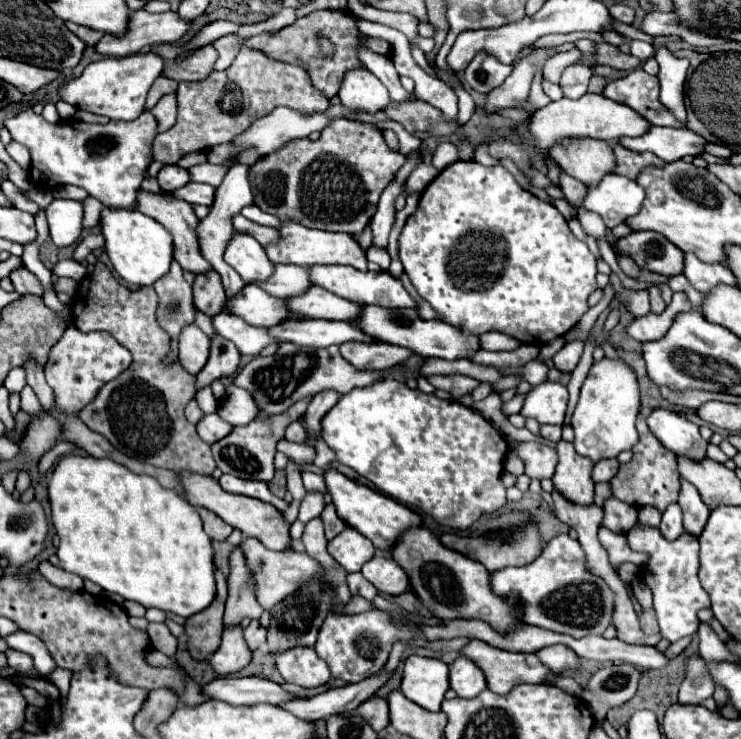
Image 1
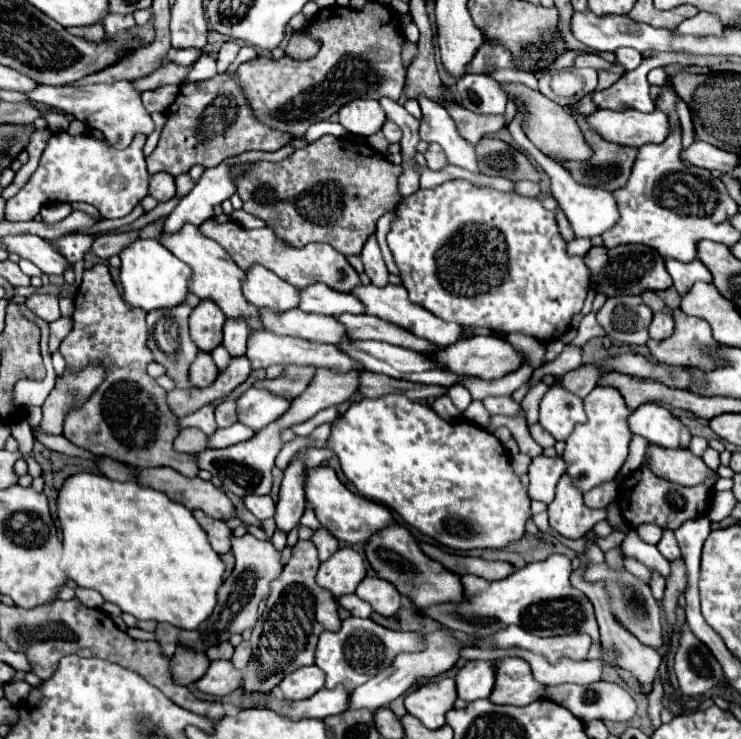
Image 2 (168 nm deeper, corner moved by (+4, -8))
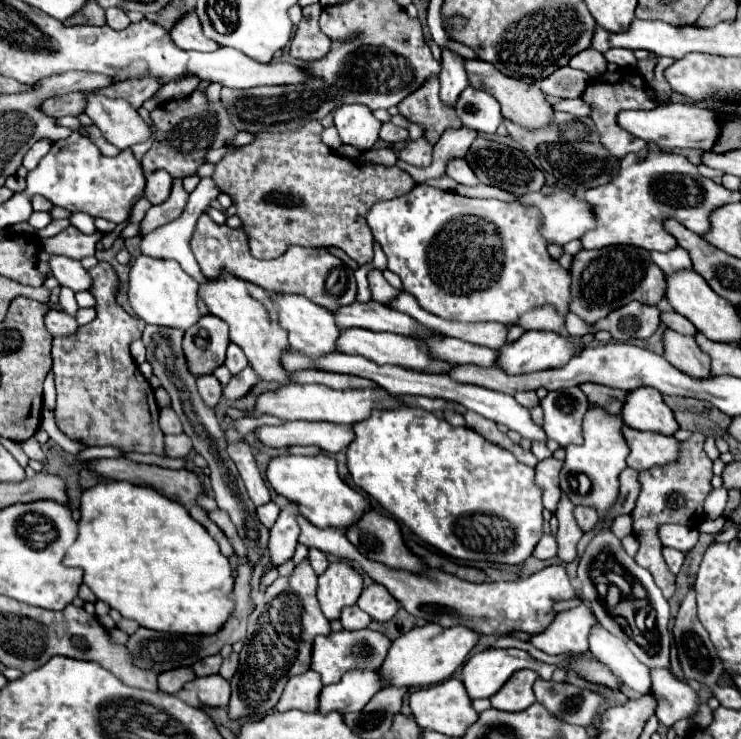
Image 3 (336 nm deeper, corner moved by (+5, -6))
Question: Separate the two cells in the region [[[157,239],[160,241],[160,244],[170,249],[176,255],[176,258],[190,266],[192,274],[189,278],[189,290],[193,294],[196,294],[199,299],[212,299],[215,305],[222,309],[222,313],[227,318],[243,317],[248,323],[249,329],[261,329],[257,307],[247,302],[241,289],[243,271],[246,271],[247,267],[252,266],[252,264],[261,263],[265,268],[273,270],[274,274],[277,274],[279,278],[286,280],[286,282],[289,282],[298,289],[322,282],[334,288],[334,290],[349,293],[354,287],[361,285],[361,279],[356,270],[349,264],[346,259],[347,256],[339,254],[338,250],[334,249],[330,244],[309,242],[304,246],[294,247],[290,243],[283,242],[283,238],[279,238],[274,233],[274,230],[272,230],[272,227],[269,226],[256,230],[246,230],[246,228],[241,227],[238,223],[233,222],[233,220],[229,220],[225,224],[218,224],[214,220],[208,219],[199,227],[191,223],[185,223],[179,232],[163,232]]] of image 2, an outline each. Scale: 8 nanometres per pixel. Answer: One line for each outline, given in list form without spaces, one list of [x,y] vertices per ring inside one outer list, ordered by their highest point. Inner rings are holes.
[[[208,219],[199,227],[202,234],[220,244],[243,271],[246,271],[247,267],[252,264],[261,263],[265,268],[273,270],[279,278],[298,289],[322,282],[334,290],[349,293],[354,287],[361,285],[361,279],[349,264],[347,256],[339,254],[338,250],[330,244],[309,242],[304,246],[294,247],[290,243],[283,242],[283,238],[279,238],[272,227],[265,226],[256,230],[246,230],[233,220],[229,220],[225,224],[218,224],[214,220]]]
[[[185,223],[179,232],[163,232],[157,239],[160,244],[170,249],[176,258],[190,266],[192,274],[189,278],[189,290],[193,294],[196,294],[199,299],[212,299],[227,318],[243,317],[248,323],[249,329],[261,329],[257,307],[250,305],[242,294],[243,270],[234,263],[232,257],[220,244],[204,236],[200,227],[191,223]]]

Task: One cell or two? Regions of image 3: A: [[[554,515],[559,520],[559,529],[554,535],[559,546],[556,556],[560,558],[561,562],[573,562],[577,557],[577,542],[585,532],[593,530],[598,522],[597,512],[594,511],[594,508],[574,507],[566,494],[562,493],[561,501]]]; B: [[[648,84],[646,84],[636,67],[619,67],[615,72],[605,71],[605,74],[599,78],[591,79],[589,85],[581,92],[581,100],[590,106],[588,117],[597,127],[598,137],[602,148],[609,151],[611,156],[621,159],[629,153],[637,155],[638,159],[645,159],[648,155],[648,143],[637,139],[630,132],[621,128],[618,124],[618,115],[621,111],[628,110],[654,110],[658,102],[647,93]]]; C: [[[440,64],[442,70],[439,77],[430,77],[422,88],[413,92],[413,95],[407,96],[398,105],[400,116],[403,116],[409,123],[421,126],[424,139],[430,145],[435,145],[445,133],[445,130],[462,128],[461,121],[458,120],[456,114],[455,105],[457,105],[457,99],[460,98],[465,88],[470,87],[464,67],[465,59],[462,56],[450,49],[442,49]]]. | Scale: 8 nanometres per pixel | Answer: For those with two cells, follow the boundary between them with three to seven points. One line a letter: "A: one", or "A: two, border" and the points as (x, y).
A: two, border (574, 507), (572, 509), (573, 519), (584, 532)
B: one
C: two, border (438, 77), (439, 99), (446, 106), (454, 107)

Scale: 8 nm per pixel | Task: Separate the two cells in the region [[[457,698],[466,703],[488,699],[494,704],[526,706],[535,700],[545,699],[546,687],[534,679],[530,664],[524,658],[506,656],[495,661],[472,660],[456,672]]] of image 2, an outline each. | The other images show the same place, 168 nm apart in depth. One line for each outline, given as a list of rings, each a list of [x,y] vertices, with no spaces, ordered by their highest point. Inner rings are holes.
[[[506,656],[495,663],[494,689],[487,698],[490,702],[520,707],[545,699],[546,687],[534,679],[524,658]]]
[[[472,660],[456,672],[457,698],[466,703],[487,699],[494,689],[495,661]]]

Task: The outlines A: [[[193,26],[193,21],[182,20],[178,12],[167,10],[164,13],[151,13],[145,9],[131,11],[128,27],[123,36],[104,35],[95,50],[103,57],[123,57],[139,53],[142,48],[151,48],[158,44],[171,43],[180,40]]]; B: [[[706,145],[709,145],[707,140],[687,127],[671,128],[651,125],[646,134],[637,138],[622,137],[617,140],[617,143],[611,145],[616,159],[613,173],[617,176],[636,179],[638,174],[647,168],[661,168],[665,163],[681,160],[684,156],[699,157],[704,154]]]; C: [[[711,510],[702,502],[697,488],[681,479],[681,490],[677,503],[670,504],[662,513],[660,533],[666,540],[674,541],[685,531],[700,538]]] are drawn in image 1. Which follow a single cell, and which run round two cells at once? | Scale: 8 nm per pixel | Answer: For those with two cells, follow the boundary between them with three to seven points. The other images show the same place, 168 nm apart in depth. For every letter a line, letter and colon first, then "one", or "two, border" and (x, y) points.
A: one
B: two, border (617, 143), (636, 151), (650, 151), (657, 155), (664, 163)
C: two, border (677, 503), (682, 513), (682, 526), (684, 530)

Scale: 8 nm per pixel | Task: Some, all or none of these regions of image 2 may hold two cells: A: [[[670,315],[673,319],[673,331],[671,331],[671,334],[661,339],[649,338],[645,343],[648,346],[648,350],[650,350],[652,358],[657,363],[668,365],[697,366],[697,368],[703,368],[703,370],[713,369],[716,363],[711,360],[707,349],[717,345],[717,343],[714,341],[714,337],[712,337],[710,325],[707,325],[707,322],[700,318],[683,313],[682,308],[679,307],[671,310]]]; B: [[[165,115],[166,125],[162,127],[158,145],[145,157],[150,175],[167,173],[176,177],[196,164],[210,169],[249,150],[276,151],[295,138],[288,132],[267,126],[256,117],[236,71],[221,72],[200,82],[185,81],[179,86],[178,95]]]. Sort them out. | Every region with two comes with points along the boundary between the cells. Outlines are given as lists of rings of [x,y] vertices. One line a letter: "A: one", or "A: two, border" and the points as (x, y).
A: one
B: one

